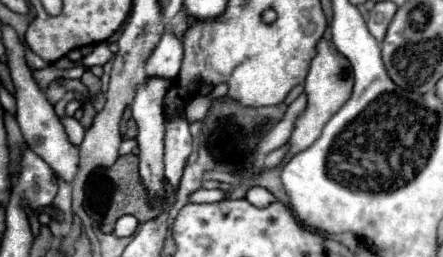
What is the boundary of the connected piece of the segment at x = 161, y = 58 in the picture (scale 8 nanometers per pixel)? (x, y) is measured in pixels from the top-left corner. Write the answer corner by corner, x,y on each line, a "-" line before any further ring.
164,32
156,50
152,52
152,56
146,62
146,76
174,80
180,72
182,58
184,58
182,42
176,36

